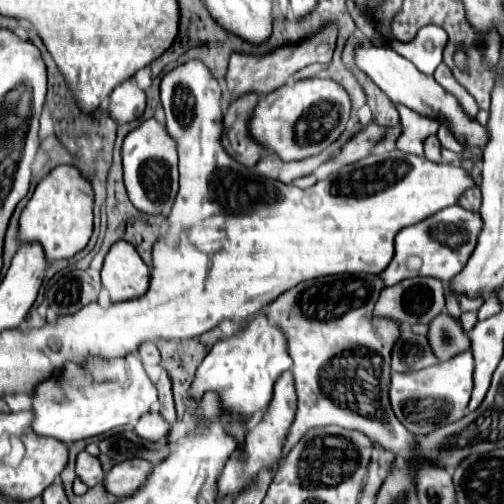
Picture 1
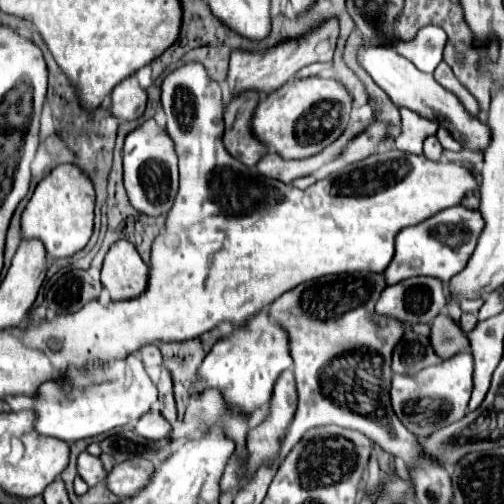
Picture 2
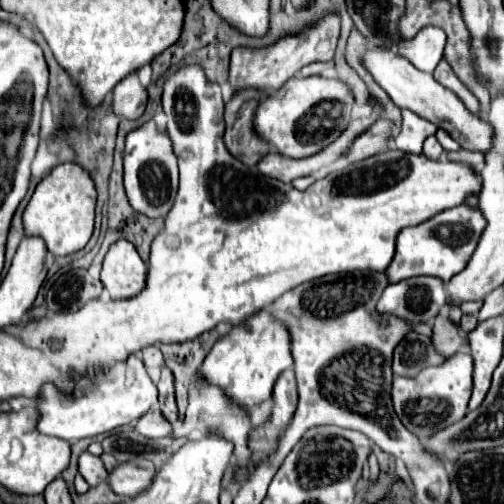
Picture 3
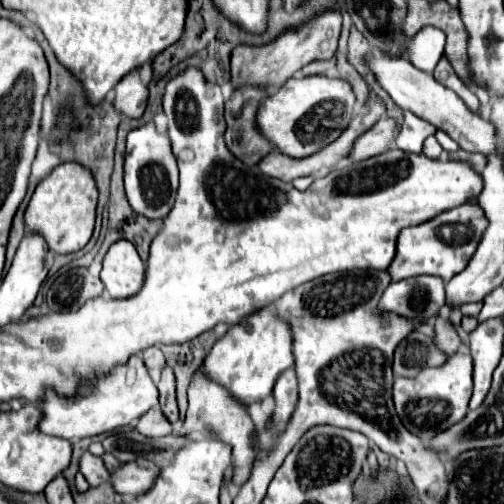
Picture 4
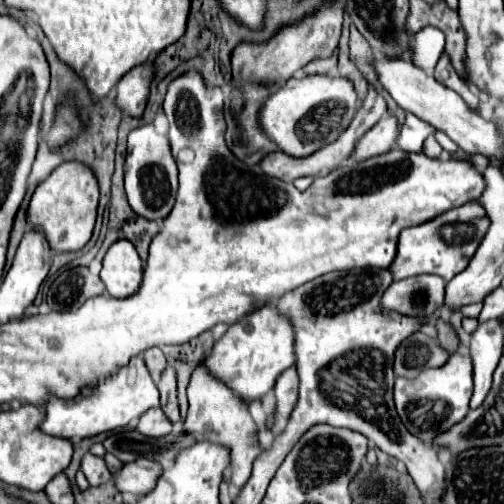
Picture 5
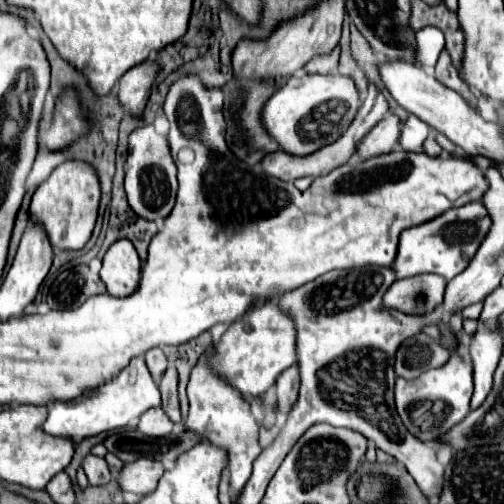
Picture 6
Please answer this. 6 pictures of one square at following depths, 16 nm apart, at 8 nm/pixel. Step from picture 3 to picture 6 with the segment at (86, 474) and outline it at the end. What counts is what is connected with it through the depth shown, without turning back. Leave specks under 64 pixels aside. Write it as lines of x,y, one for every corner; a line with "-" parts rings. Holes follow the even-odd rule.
88,454
84,460
82,460
82,470
86,472
86,476
88,476
88,482
92,484
92,486
100,486
100,484
106,484
106,482
110,482
110,470
108,470
108,466
106,466
106,462
104,462
104,458
100,458
100,456
94,456
94,454

